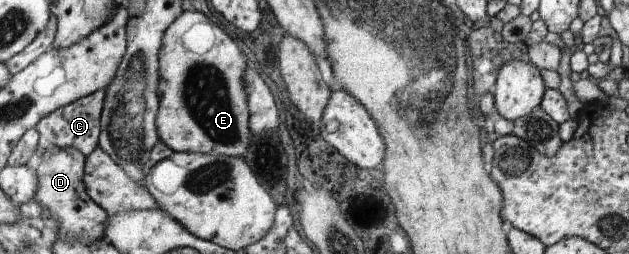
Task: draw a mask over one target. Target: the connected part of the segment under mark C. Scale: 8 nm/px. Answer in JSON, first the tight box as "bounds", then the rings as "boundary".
{"bounds":[35,89,106,157],"boundary":[[[99,89],[88,97],[80,98],[72,102],[71,105],[54,110],[47,117],[43,118],[37,124],[40,137],[35,156],[43,157],[43,154],[51,152],[55,148],[66,149],[69,147],[80,150],[87,156],[98,145],[101,132],[100,116],[102,115],[105,97],[106,89]]]}

